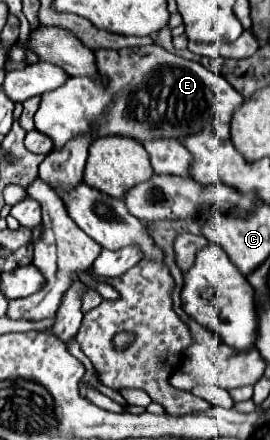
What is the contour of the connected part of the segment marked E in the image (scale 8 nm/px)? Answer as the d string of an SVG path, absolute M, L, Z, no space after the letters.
M154 43L128 49L96 49L94 57L100 79L68 77L62 87L42 95L34 123L36 131L52 139L54 151L60 151L68 141L82 135L90 135L92 139L120 135L140 143L152 139L184 139L212 127L214 105L232 105L232 111L236 111L244 103L244 97L222 75L216 75L200 63L174 55Z

